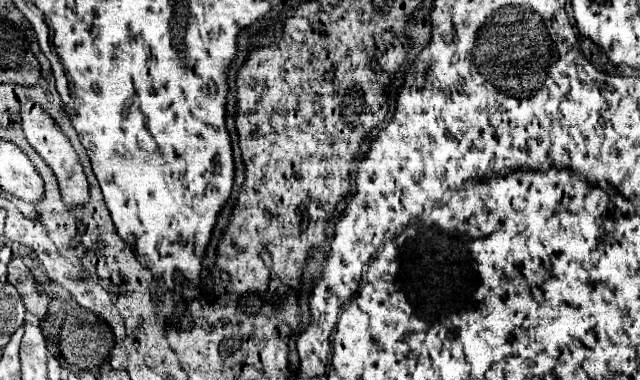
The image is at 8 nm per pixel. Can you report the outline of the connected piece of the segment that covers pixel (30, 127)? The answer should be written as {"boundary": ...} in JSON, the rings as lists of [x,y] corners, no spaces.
{"boundary":[[[26,102],[22,106],[22,114],[20,116],[22,116],[22,128],[24,128],[24,134],[26,134],[26,140],[46,160],[46,164],[56,174],[58,184],[60,184],[60,192],[64,196],[64,202],[68,206],[86,204],[88,202],[88,182],[86,182],[84,170],[82,170],[80,162],[78,162],[78,156],[76,156],[74,148],[70,146],[70,142],[62,134],[62,130],[56,126],[56,122],[42,110],[40,104],[34,104],[34,102]]]}

